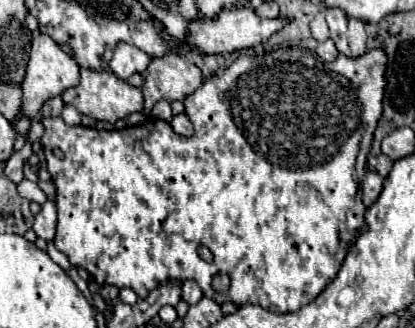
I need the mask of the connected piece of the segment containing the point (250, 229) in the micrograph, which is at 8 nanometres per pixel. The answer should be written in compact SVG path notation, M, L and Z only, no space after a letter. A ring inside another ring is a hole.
M288 48L288 50L276 50L268 52L262 58L258 56L240 56L232 66L228 66L221 75L216 75L210 80L204 80L204 84L190 94L184 100L186 116L190 118L194 126L194 134L190 138L182 138L174 134L168 122L150 118L142 126L132 126L124 130L94 130L86 128L82 124L68 126L60 116L56 118L42 118L44 134L40 138L48 172L52 176L52 182L56 186L56 210L58 210L58 224L56 224L56 236L54 246L66 254L70 264L74 268L84 268L98 284L114 284L118 288L132 288L140 298L144 298L154 286L168 278L176 278L184 282L186 278L194 278L202 292L216 300L218 304L234 302L240 304L258 304L272 312L296 312L304 304L312 302L326 284L332 282L336 276L350 244L356 240L358 232L364 230L364 204L360 198L360 176L364 174L364 168L356 166L360 140L364 136L366 124L376 124L382 114L382 96L384 96L384 70L386 70L386 56L382 50L366 52L362 58L346 58L338 56L334 62L322 62L316 52L304 50L304 48ZM54 148L60 148L64 158L56 158L52 154ZM198 246L206 246L214 260L212 264L204 262L198 256ZM216 272L226 272L232 280L228 292L216 292L212 288L212 276Z

